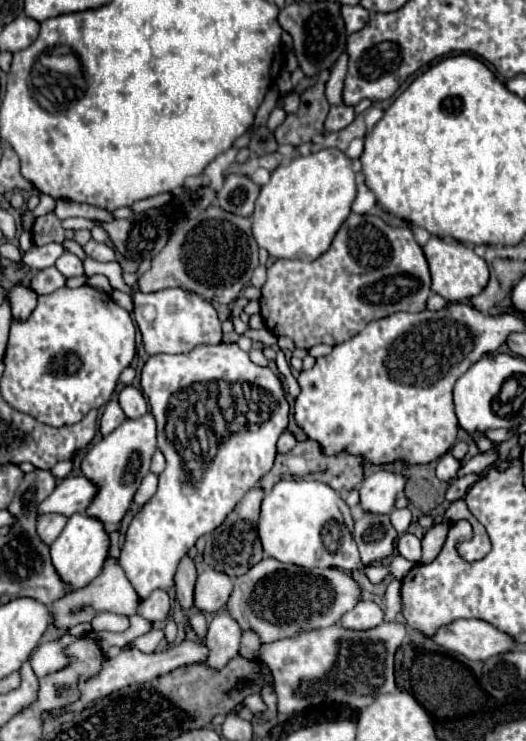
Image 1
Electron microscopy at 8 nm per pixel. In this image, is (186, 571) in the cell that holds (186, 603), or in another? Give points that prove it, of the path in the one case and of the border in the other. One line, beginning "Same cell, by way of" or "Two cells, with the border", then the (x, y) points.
Same cell, by way of (184, 587)

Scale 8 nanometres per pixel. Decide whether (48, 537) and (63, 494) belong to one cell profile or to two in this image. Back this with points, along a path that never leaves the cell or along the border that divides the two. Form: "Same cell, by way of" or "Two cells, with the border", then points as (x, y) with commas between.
Two cells, with the border (39, 515), (56, 513), (63, 514), (64, 516), (68, 517)

